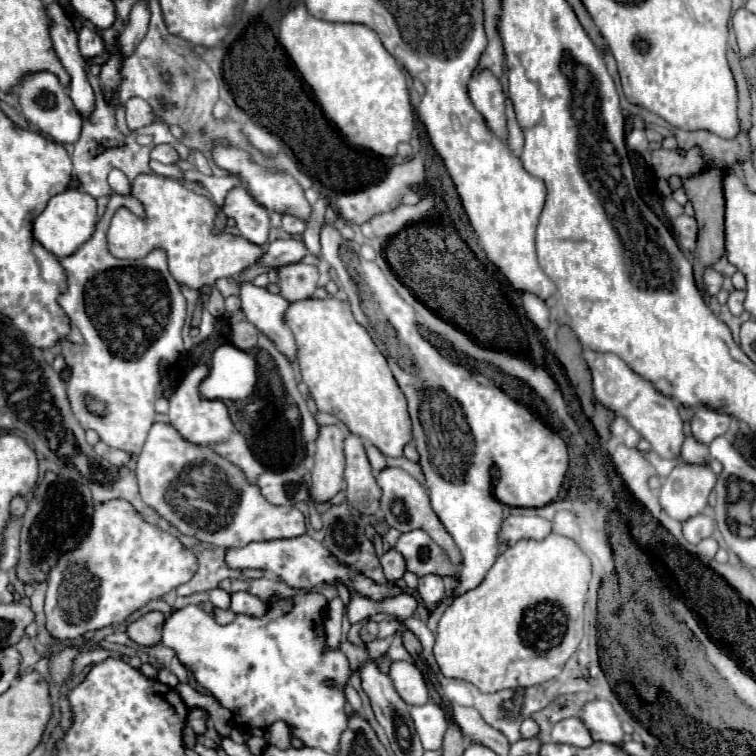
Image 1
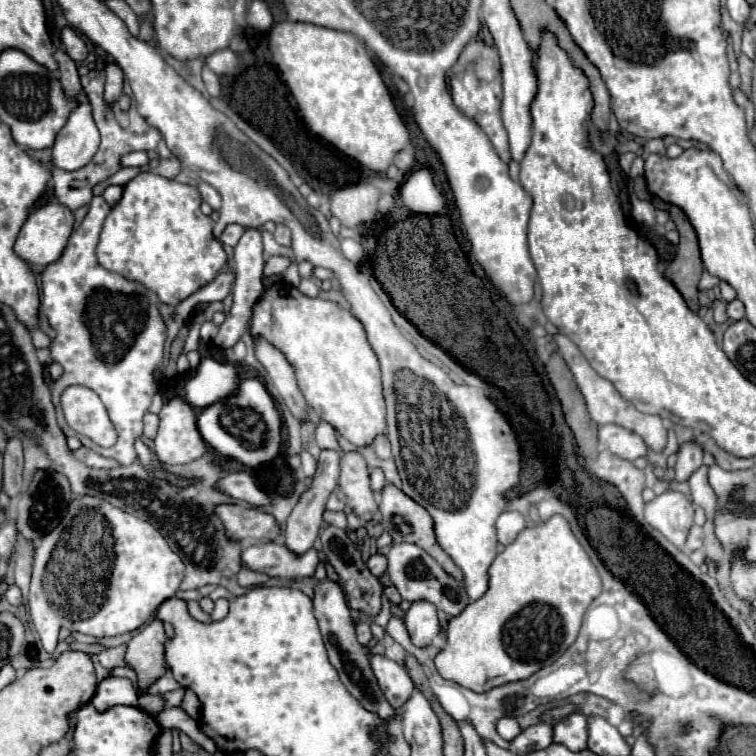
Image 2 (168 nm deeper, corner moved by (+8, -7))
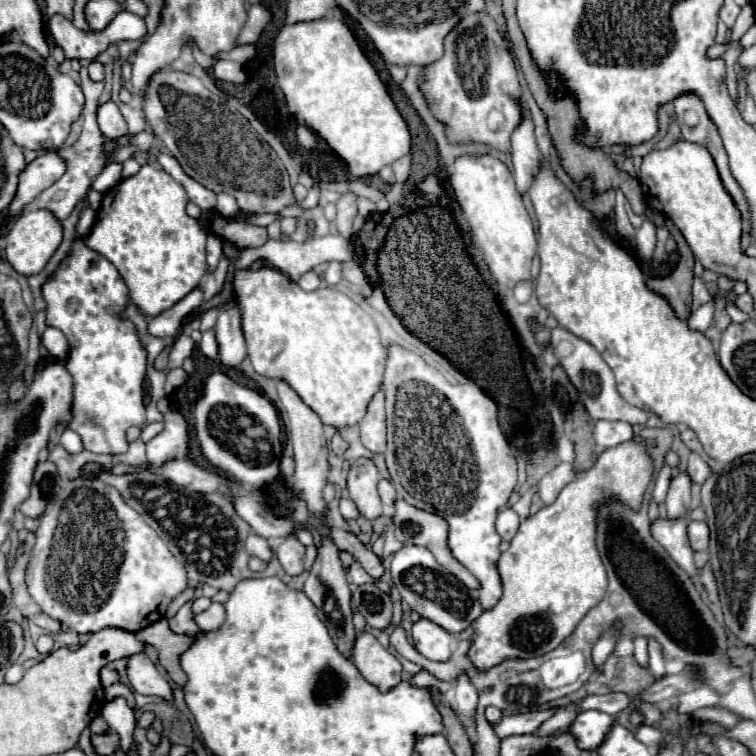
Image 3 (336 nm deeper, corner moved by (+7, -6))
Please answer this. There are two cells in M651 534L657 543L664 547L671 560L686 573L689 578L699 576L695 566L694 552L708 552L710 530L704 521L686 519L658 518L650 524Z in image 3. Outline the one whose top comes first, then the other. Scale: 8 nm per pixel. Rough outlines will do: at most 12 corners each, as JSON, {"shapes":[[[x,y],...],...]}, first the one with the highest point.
{"shapes":[[[688,518],[651,523],[653,539],[671,560],[697,578]],[[688,520],[693,552],[708,552],[710,530],[704,521]]]}

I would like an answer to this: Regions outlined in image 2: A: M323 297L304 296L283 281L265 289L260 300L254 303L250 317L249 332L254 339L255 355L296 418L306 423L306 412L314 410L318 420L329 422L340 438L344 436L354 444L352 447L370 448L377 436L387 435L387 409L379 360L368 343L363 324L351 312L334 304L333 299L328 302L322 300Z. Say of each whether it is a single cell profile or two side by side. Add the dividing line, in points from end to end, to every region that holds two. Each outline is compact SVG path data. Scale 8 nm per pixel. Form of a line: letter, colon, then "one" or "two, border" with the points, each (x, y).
A: two, border (252, 336), (259, 335), (275, 345), (283, 353), (294, 372), (297, 388), (309, 409)

